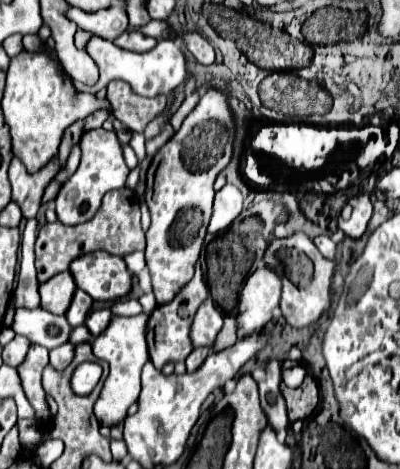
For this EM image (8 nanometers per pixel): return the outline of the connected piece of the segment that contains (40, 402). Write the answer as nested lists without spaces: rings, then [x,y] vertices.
[[[31,345],[27,359],[17,369],[19,377],[23,381],[25,395],[35,409],[37,421],[47,421],[51,417],[47,401],[45,401],[45,391],[43,391],[43,385],[41,385],[41,373],[45,369],[45,363],[47,363],[47,349],[41,347],[41,345]]]

